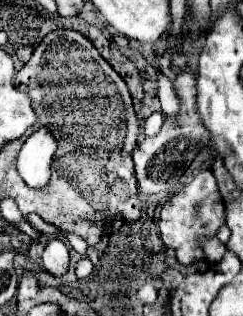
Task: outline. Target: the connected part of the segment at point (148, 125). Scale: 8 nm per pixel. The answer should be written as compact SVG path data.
M156 111L154 114L149 116L143 125L145 135L149 137L156 135L160 131L163 121L164 118L162 117L161 111Z

